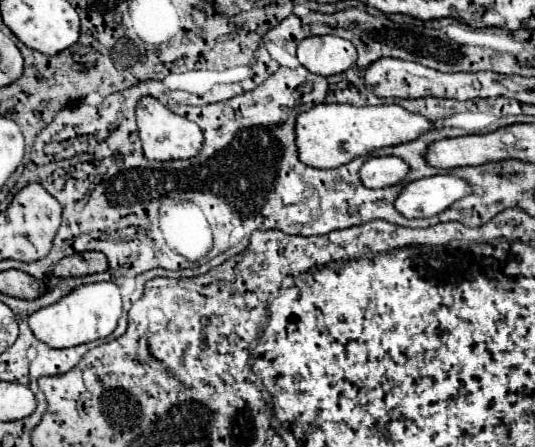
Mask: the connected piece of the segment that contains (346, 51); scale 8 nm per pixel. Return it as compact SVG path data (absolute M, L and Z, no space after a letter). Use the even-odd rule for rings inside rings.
M309 36L299 42L297 58L309 72L333 76L349 70L357 62L357 50L349 40L339 36Z

